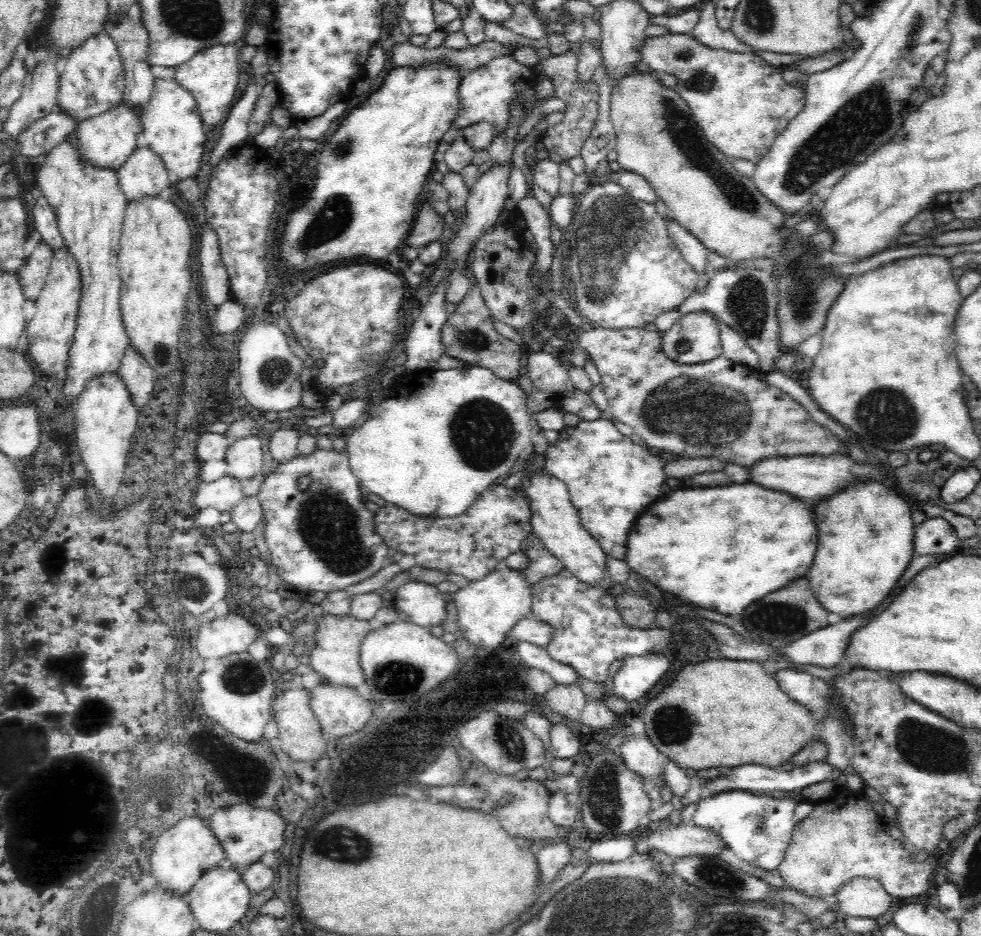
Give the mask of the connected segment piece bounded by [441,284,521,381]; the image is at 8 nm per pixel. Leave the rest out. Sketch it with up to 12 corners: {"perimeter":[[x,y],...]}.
{"perimeter":[[476,284],[442,327],[446,355],[510,381],[520,346],[502,337]]}

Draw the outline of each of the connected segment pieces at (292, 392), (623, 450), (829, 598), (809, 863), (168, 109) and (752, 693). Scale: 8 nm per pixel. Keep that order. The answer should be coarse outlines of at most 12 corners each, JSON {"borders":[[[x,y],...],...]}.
{"borders":[[[274,323],[240,341],[240,390],[258,410],[301,404],[300,358]],[[614,420],[560,428],[539,472],[624,560],[664,465]],[[878,479],[814,506],[810,586],[828,612],[878,606],[914,554]],[[815,808],[793,830],[778,874],[834,899],[856,877],[893,899],[928,890],[870,810]],[[156,79],[140,143],[175,182],[200,168],[205,135],[192,95]],[[754,661],[688,664],[642,710],[683,770],[791,761],[817,717]]]}

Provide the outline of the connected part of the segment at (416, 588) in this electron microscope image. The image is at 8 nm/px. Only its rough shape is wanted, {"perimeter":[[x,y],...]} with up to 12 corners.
{"perimeter":[[408,582],[391,605],[402,620],[428,630],[447,615],[447,594]]}

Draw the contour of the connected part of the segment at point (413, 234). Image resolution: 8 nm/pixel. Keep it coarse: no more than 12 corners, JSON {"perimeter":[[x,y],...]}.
{"perimeter":[[425,202],[407,236],[422,248],[440,240],[446,224]]}

